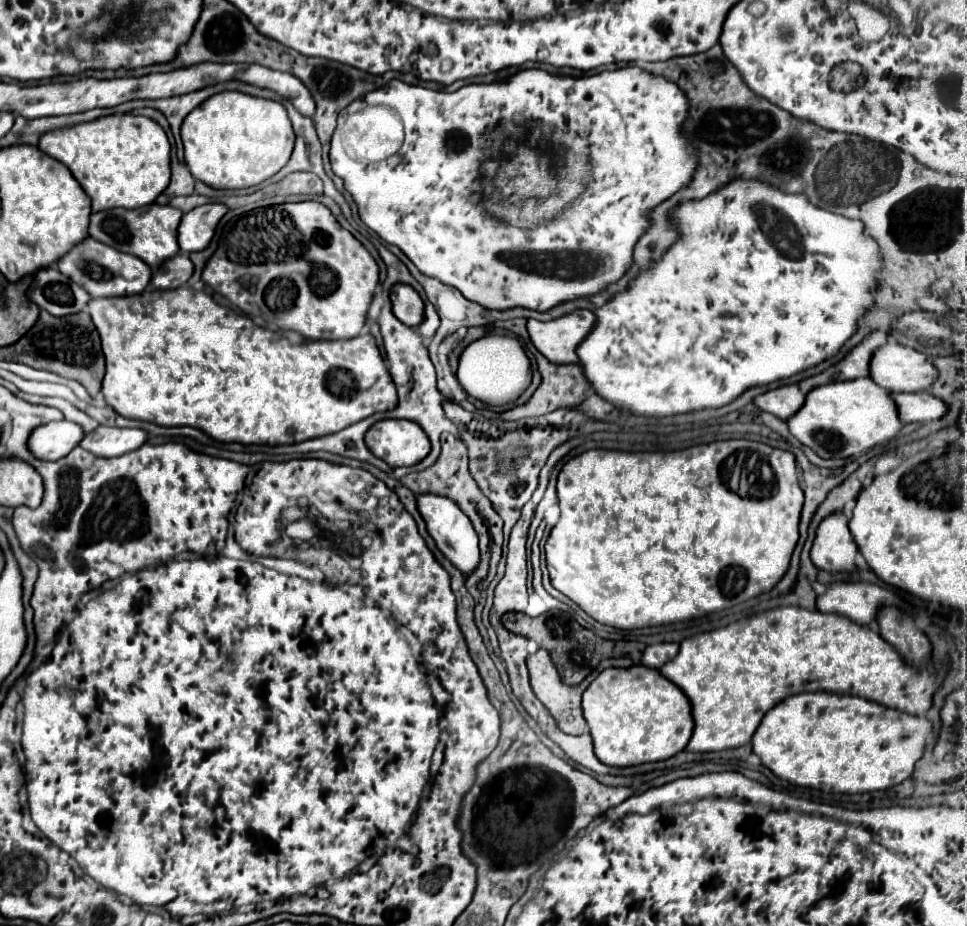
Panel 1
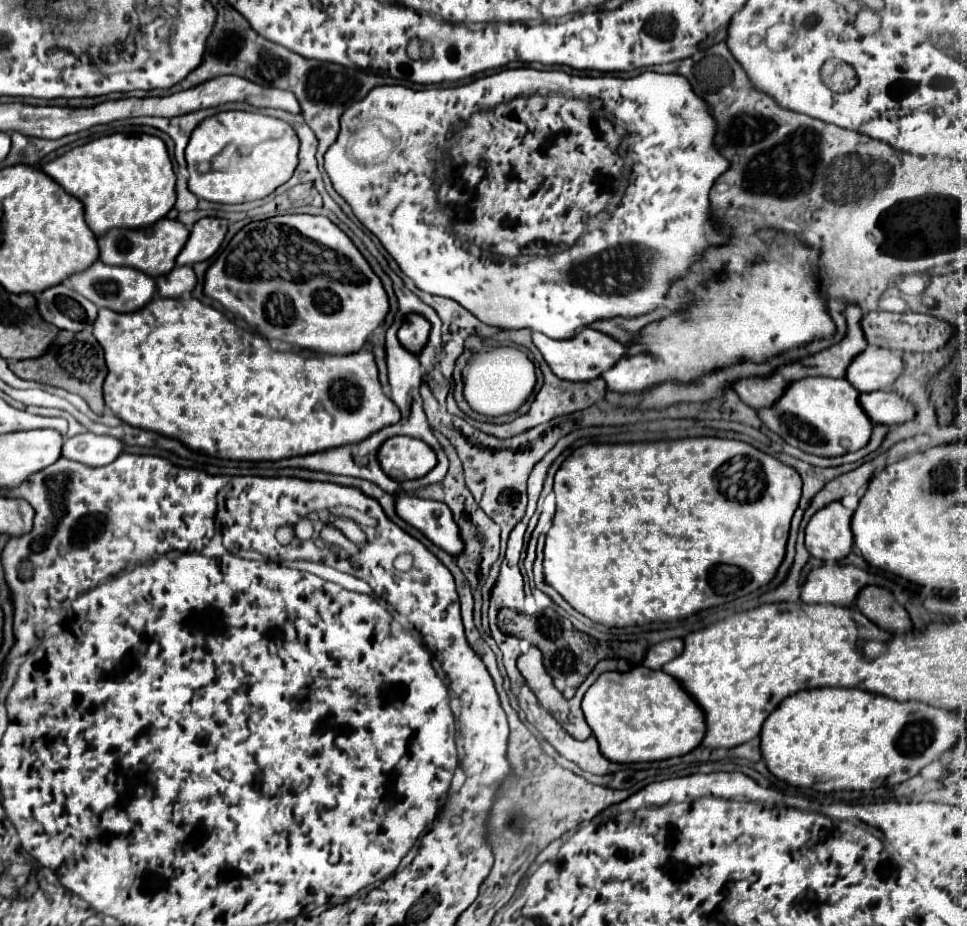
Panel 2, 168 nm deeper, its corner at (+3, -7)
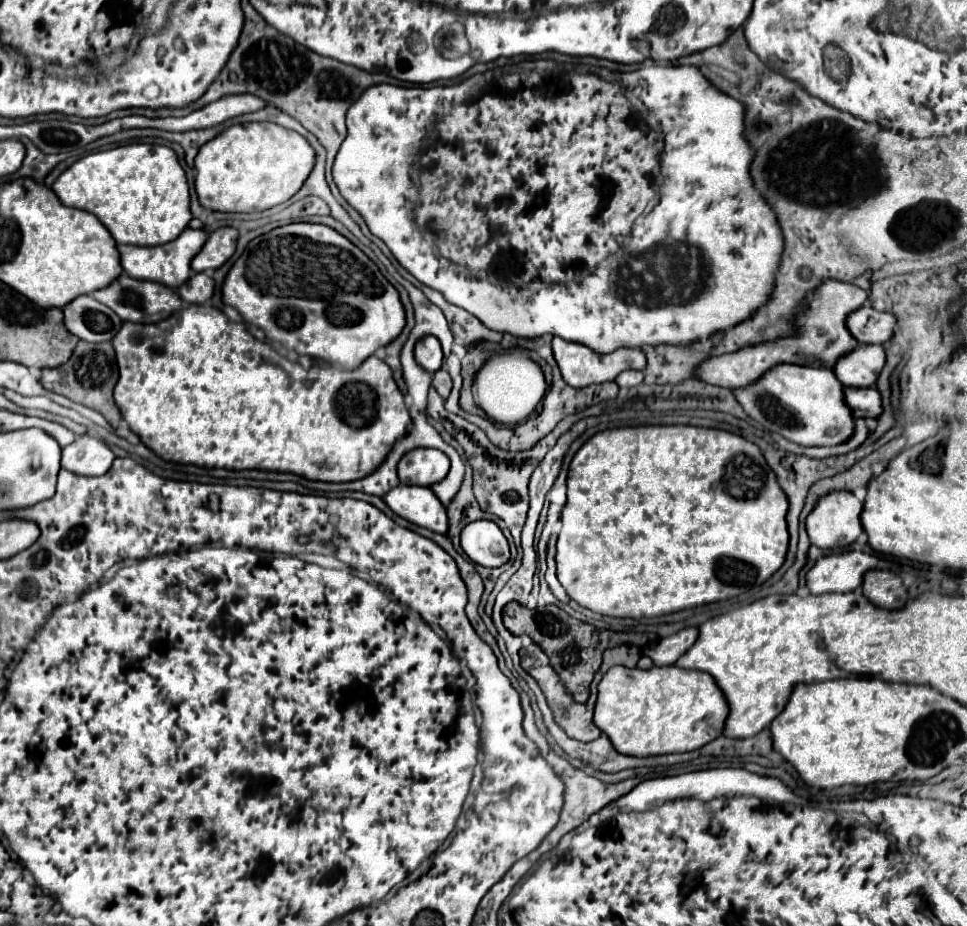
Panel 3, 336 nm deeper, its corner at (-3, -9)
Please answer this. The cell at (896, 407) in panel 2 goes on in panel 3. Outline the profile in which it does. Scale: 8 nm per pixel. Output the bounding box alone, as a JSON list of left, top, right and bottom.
[847,387,883,419]

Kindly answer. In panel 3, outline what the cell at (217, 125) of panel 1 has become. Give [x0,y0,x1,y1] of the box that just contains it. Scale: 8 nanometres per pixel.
[195,121,315,211]

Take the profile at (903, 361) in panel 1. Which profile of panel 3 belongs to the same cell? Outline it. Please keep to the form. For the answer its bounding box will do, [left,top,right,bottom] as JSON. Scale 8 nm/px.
[835,345,885,387]

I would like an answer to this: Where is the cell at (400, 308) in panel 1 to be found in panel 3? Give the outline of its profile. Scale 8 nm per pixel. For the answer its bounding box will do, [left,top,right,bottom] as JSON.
[415,335,443,371]

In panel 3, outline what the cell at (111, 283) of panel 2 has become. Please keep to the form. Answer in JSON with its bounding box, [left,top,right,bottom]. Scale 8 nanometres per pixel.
[91,273,183,323]

